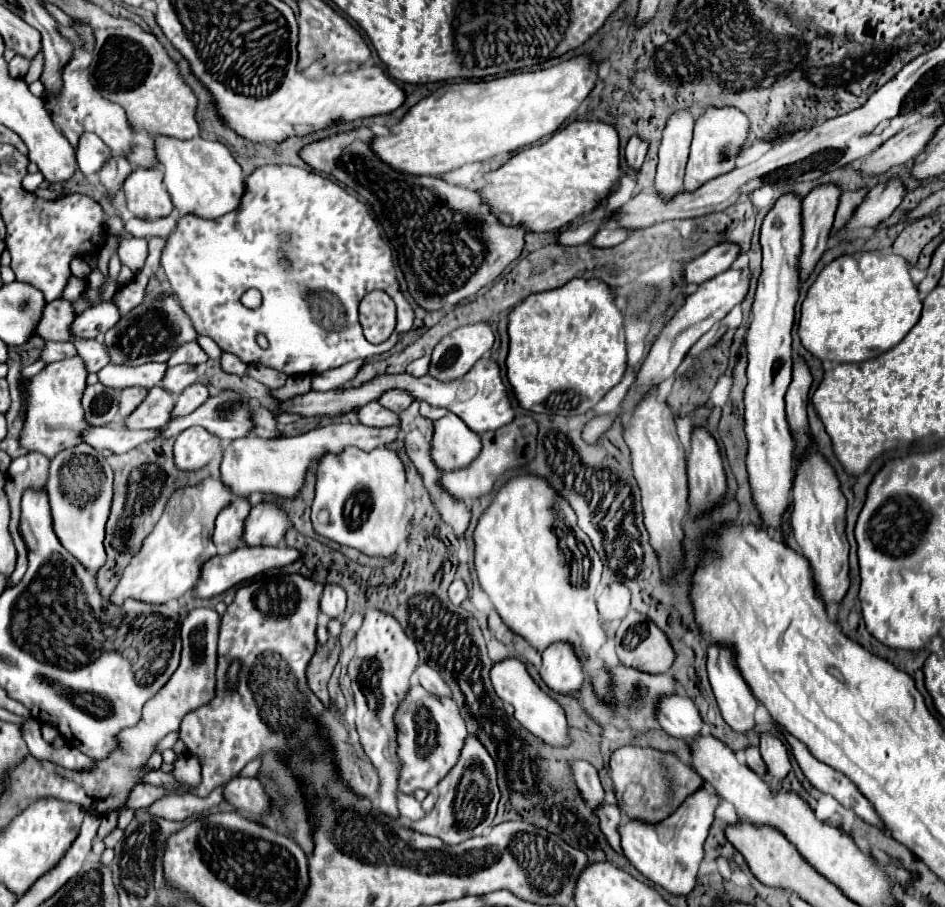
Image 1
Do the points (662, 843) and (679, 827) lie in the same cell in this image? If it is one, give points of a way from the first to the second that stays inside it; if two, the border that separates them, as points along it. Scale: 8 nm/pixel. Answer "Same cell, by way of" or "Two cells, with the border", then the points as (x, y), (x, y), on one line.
Same cell, by way of (670, 833)

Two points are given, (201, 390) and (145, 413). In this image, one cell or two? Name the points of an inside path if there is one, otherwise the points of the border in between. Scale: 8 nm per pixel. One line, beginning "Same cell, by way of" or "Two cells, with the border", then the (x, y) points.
Two cells, with the border (170, 420), (171, 411), (173, 410), (175, 403), (177, 402), (178, 396)

